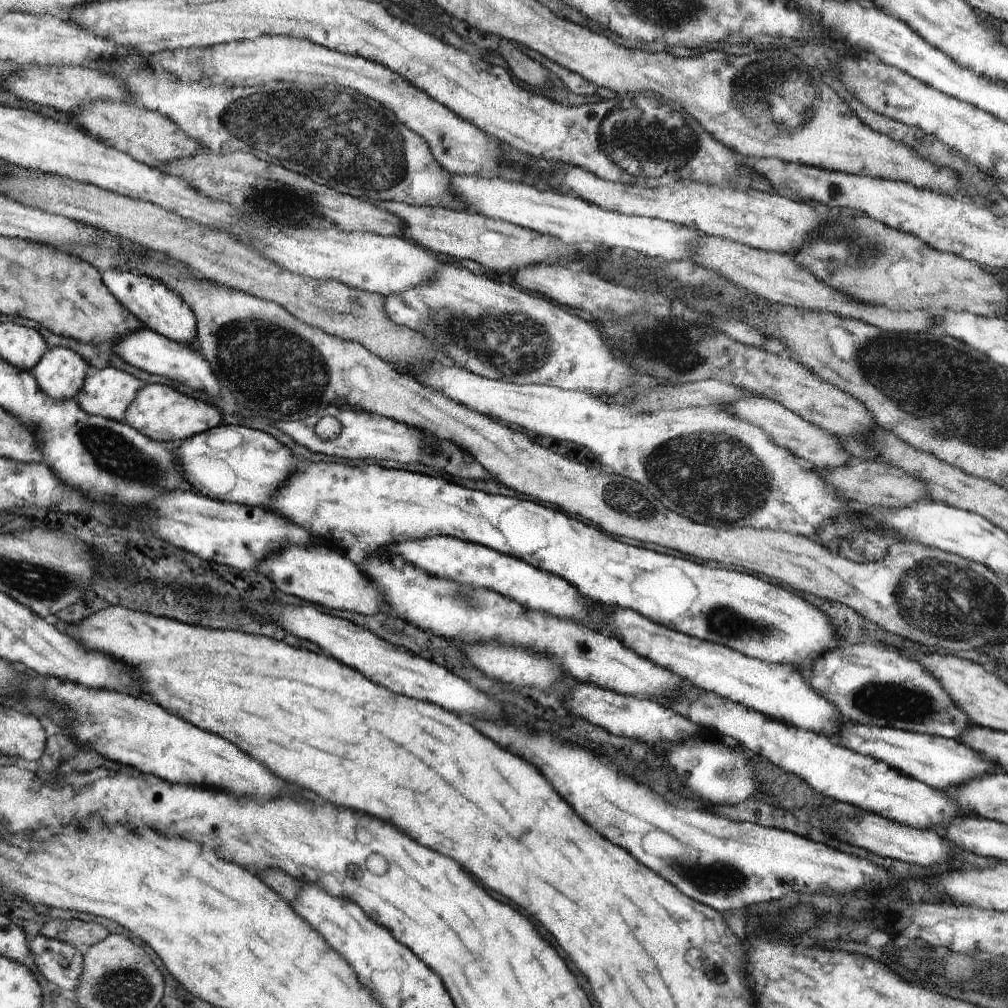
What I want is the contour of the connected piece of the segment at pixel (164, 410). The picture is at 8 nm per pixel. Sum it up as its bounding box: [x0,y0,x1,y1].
[123,384,222,445]

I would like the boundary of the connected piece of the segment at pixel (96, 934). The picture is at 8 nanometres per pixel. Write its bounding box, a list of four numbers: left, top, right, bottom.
[41,919,109,949]

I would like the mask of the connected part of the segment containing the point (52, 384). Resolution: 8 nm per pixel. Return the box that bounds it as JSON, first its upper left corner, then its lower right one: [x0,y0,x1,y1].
[32,348,88,401]

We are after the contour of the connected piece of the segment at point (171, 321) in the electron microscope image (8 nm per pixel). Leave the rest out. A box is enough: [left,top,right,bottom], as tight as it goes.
[101,270,199,346]

